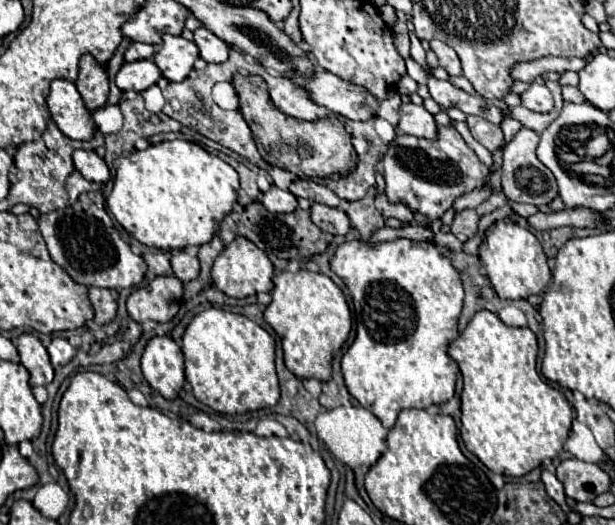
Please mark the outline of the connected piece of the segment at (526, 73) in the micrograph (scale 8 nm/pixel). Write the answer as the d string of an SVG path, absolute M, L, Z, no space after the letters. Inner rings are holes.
M546 56L546 58L520 62L520 64L512 66L510 68L510 76L516 82L532 82L536 76L542 76L546 72L558 72L558 74L564 74L568 70L580 72L580 68L584 68L584 64L588 64L588 60L590 60L590 56L584 56L584 58L554 58L554 56Z

